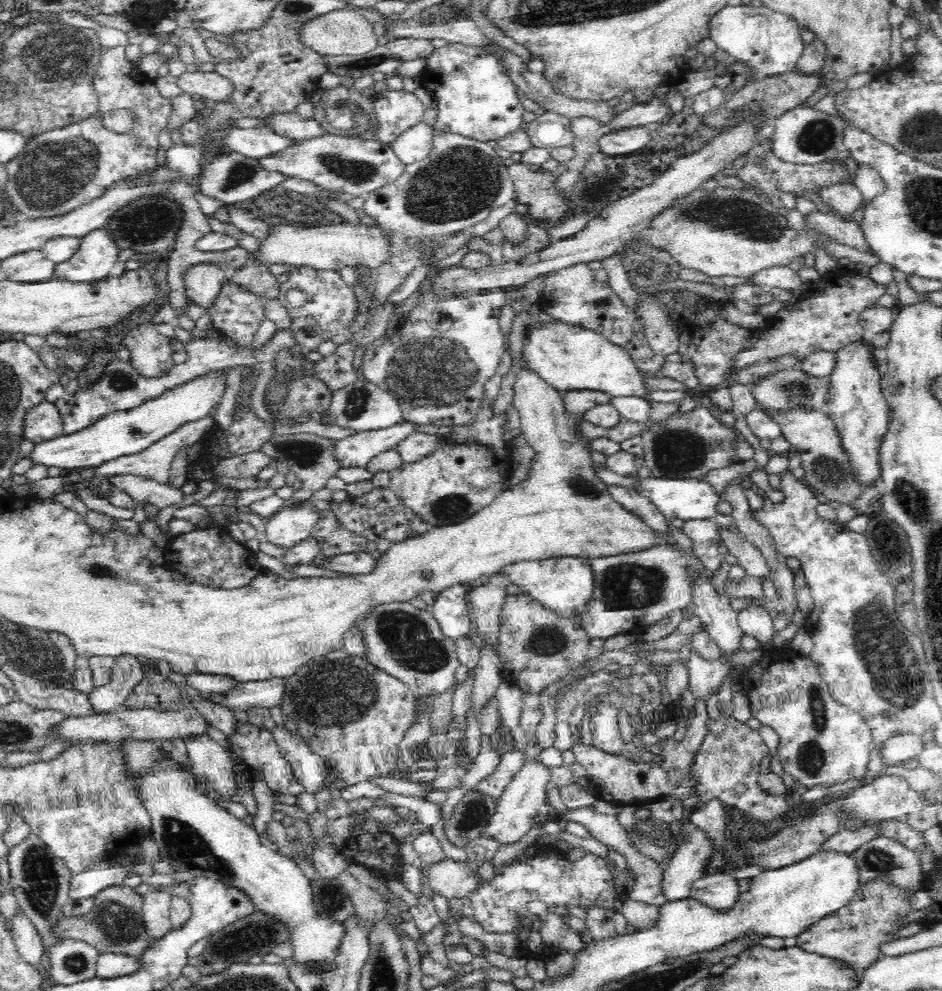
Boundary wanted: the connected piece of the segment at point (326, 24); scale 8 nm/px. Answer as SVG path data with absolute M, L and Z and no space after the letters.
M352 8L334 10L324 17L309 23L301 31L303 43L322 56L354 55L364 56L378 48L378 34L374 34L374 26L360 16L360 12Z

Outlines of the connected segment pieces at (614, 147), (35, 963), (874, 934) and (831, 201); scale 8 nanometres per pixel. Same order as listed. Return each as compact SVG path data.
M632 127L616 130L601 136L599 148L603 154L612 156L625 156L642 150L649 144L653 130L645 127Z
M16 913L12 918L12 927L17 951L21 954L22 960L32 967L41 967L44 943L35 924L24 913Z
M879 880L862 884L842 908L831 912L810 926L808 930L798 934L796 945L816 954L844 959L857 970L864 972L870 964L881 956L877 944L896 939L892 934L906 926L906 924L901 923L900 919L906 916L908 912L914 912L908 903L913 894L914 892L905 892L905 890L900 890Z
M853 182L822 188L820 198L840 216L852 216L864 205L864 195Z

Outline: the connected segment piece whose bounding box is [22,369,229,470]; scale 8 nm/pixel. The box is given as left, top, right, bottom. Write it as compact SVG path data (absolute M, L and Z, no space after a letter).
M228 369L214 370L174 390L168 390L162 396L150 399L132 410L106 413L92 426L80 432L34 443L32 450L22 457L26 457L26 460L30 460L32 464L41 464L47 468L56 466L66 470L96 468L114 458L146 450L153 442L170 434L181 424L202 418L214 405L218 406L226 390L228 371Z

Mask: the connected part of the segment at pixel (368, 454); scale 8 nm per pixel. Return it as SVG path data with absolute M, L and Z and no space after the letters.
M402 420L390 428L358 432L340 440L334 440L332 446L337 470L364 468L376 456L391 450L409 434L418 432L416 428L418 425Z

